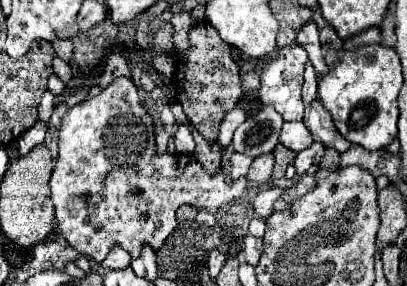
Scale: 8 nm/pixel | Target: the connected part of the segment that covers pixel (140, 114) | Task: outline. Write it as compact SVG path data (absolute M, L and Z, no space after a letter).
M125 76L115 78L95 98L73 106L63 116L63 124L59 128L59 156L49 188L51 200L55 204L55 222L61 234L77 252L91 256L95 262L101 262L113 244L125 248L131 258L139 256L143 242L149 242L157 250L175 230L175 212L181 204L217 212L221 206L243 200L249 194L249 186L231 186L221 170L213 176L207 174L193 156L155 156L151 116L141 106L135 84Z

